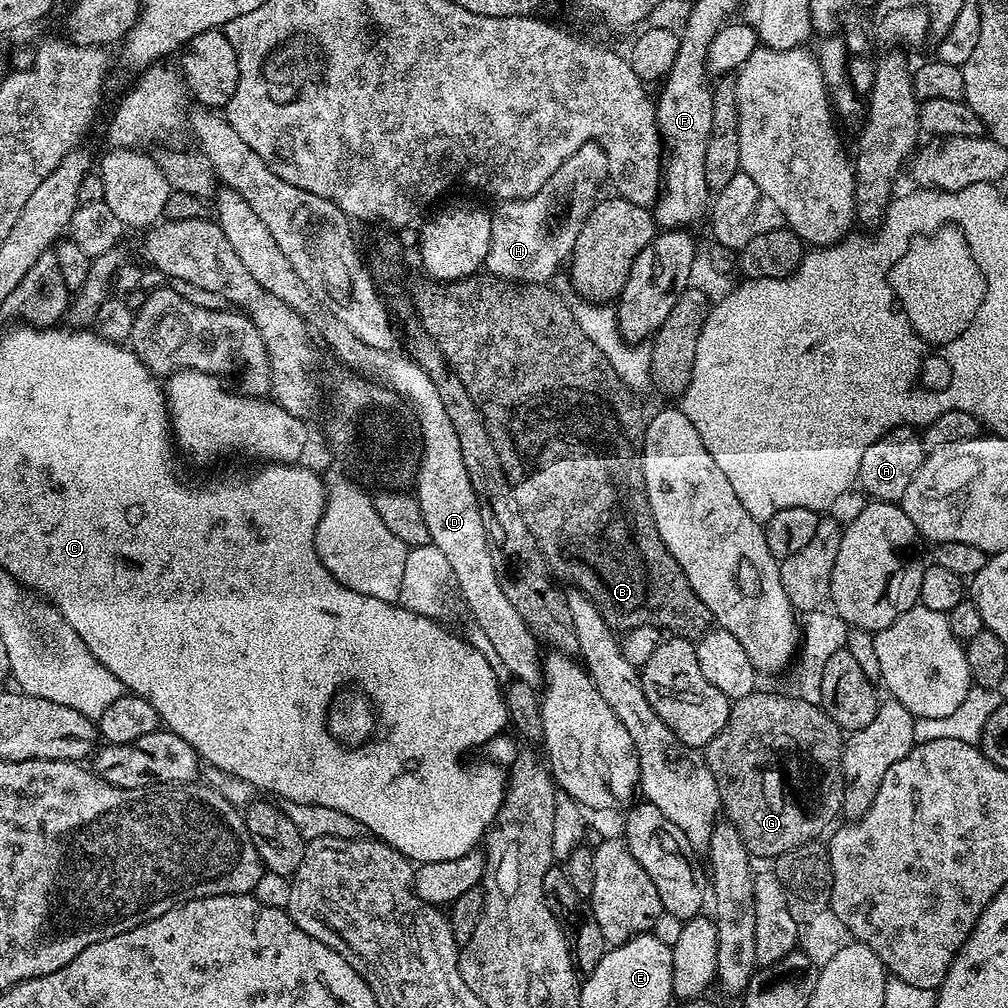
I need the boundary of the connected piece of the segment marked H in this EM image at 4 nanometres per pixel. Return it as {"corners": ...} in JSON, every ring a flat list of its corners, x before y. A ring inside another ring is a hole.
{"corners":[[591,140,583,143,550,176,550,181,536,195,526,199,516,199,501,201,492,212,490,226,490,248,487,250,487,256,484,259,485,271,495,279,503,280,512,284,523,284,526,286,538,286,547,283,559,268,560,263,564,263,571,257,574,244,577,241,578,233,585,224,590,210,599,201,600,194,598,190,608,177,608,152,599,142],[566,199,566,226,563,230,555,233,550,232,550,218,558,204]]}

